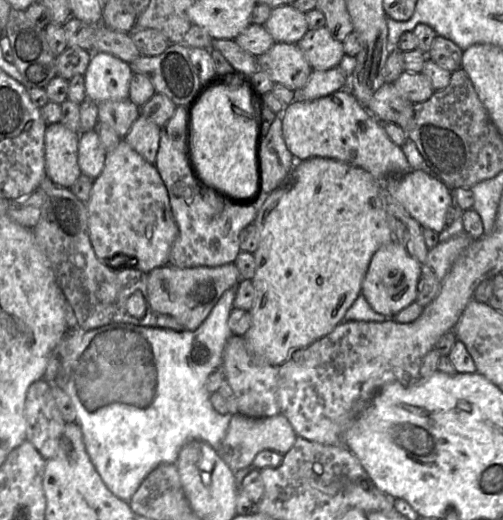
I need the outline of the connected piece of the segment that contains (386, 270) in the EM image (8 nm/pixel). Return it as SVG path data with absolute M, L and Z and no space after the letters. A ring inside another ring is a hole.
M391 241L381 246L372 256L362 282L361 294L376 312L393 318L416 301L421 273L421 264L409 256L398 241Z

